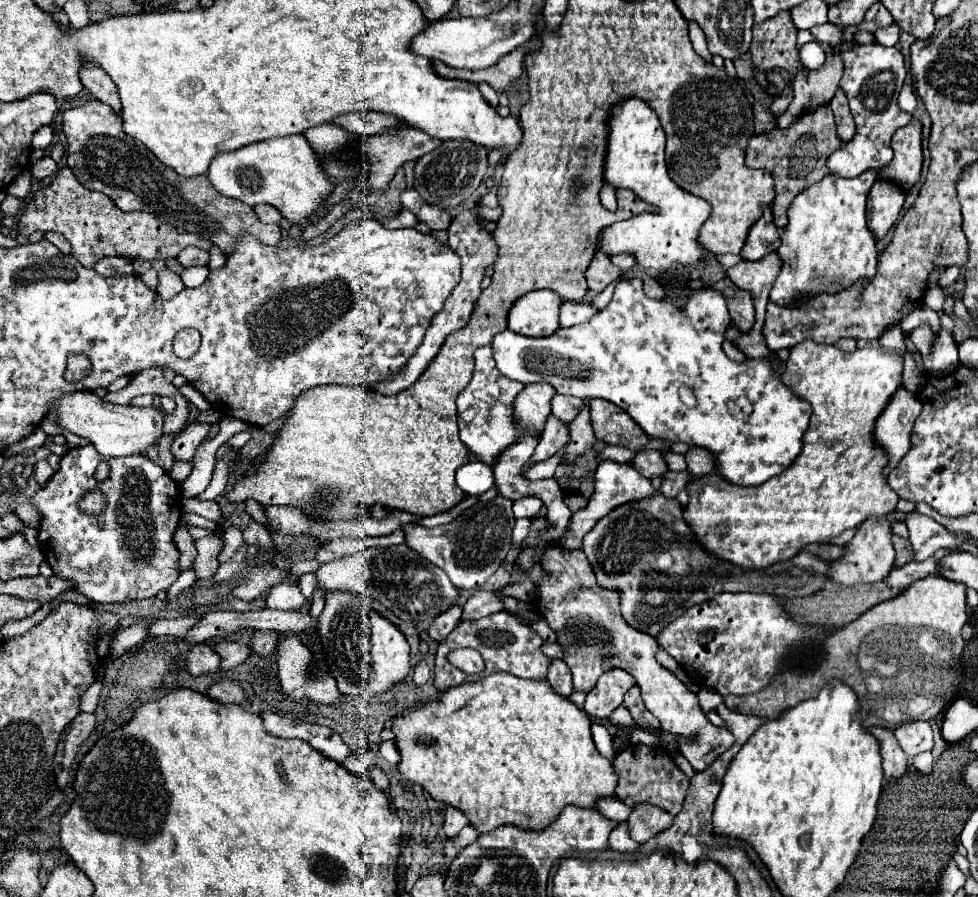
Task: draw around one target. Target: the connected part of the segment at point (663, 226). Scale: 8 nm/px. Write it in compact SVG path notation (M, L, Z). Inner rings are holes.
M625 99L611 111L609 121L609 147L603 167L605 183L631 189L639 199L659 209L659 213L639 213L631 221L609 225L601 231L597 245L607 255L629 251L637 257L637 263L653 269L669 269L673 265L709 267L703 259L703 247L697 243L701 223L709 219L711 205L697 195L683 191L675 185L665 165L665 133L659 117L641 99Z

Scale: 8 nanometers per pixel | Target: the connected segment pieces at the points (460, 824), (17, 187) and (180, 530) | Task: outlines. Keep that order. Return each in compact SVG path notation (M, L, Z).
M447 807L445 809L445 823L443 823L443 831L445 831L445 835L451 839L453 835L457 835L465 825L467 825L469 821L467 821L467 817L459 811L459 809L455 809L455 807Z
M23 171L23 173L5 189L5 193L7 193L7 195L13 195L13 197L25 199L25 197L29 195L29 189L31 189L31 175L29 175L29 171Z
M177 527L175 531L175 545L179 549L179 569L185 571L185 569L191 569L193 565L193 559L197 555L197 549L195 549L195 541L193 537L189 535L187 527Z

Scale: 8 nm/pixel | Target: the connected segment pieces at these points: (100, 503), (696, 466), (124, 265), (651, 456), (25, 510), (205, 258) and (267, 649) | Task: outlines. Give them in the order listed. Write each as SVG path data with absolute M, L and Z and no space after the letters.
M99 489L87 493L79 505L88 514L99 515L104 510L105 499Z
M689 447L689 451L685 453L685 461L689 467L689 473L703 477L709 473L715 473L715 457L701 447Z
M103 257L97 261L95 271L103 277L109 275L133 275L133 261L127 257Z
M639 451L633 459L633 467L647 479L661 477L667 471L667 463L659 451Z
M25 501L25 503L17 505L15 513L19 515L19 519L21 519L25 525L29 525L29 527L39 527L39 521L41 521L41 511L37 511L37 509L35 509L29 501Z
M185 247L179 255L177 255L179 263L183 267L193 267L193 265L207 265L209 263L209 253L199 249L199 247Z
M255 631L251 639L251 649L259 657L271 657L275 653L275 645L277 645L277 633L273 631Z

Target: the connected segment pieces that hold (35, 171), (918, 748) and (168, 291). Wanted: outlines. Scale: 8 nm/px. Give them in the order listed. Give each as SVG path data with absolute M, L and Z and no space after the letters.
M49 155L43 157L43 159L39 159L39 161L35 161L33 167L31 167L31 175L35 179L45 179L45 177L53 175L55 171L57 171L57 163Z
M927 721L905 723L895 729L895 737L897 737L901 749L909 757L915 757L923 751L931 751L931 747L933 747L933 733L931 733L931 725Z
M165 269L165 271L159 271L159 287L157 287L157 295L161 299L173 299L175 295L179 295L181 291L185 289L183 281L179 275L175 275L173 271Z

